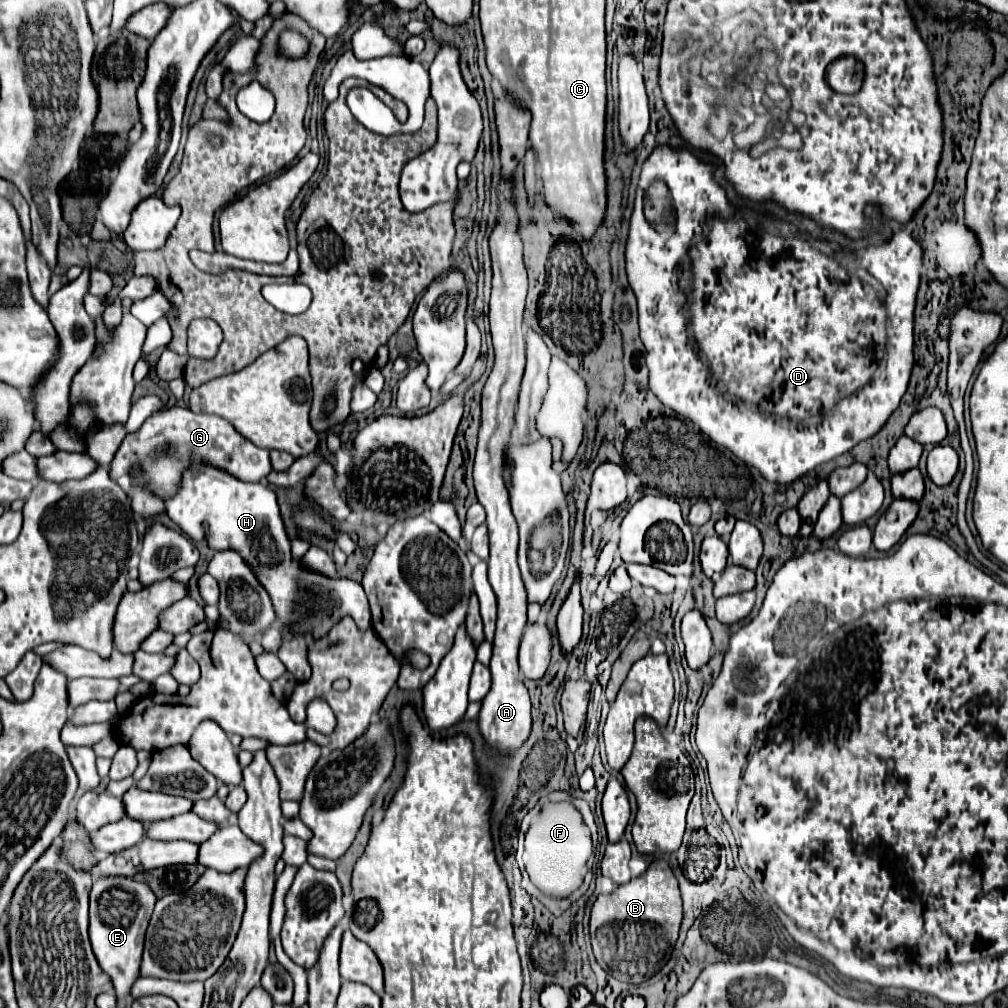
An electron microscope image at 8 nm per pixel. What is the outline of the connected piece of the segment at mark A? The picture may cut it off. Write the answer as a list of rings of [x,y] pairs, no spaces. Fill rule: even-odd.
[[[493,84],[495,92],[495,112],[497,112],[497,132],[501,142],[501,172],[507,178],[503,192],[503,206],[499,208],[499,222],[491,232],[491,258],[493,258],[493,290],[491,290],[491,306],[489,306],[489,322],[491,336],[495,346],[495,366],[483,388],[483,414],[481,414],[481,430],[479,444],[473,468],[473,480],[477,490],[477,500],[483,504],[487,512],[489,526],[489,542],[491,542],[491,558],[489,558],[489,582],[497,596],[497,630],[493,640],[493,656],[491,656],[491,676],[493,686],[483,698],[483,706],[479,712],[479,728],[487,740],[487,744],[499,752],[517,750],[529,736],[531,730],[531,702],[529,692],[523,680],[519,678],[517,652],[523,628],[527,624],[527,590],[523,586],[519,566],[517,566],[517,522],[509,508],[509,494],[503,480],[503,452],[509,444],[509,434],[515,424],[515,404],[517,390],[525,370],[525,332],[523,332],[523,306],[527,294],[527,272],[523,266],[523,244],[517,234],[517,212],[511,204],[511,174],[519,164],[521,156],[527,150],[527,132],[531,114],[519,110],[503,90]]]

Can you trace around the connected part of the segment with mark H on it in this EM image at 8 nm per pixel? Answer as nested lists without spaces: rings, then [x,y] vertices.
[[[193,460],[183,470],[175,496],[167,496],[165,508],[169,518],[191,540],[207,540],[213,550],[235,550],[255,572],[259,582],[263,582],[281,624],[289,628],[291,634],[301,632],[321,638],[345,614],[353,616],[361,630],[371,626],[371,612],[361,584],[349,578],[331,580],[303,570],[301,562],[293,562],[291,542],[277,510],[275,492],[267,484],[243,482],[225,470]]]

